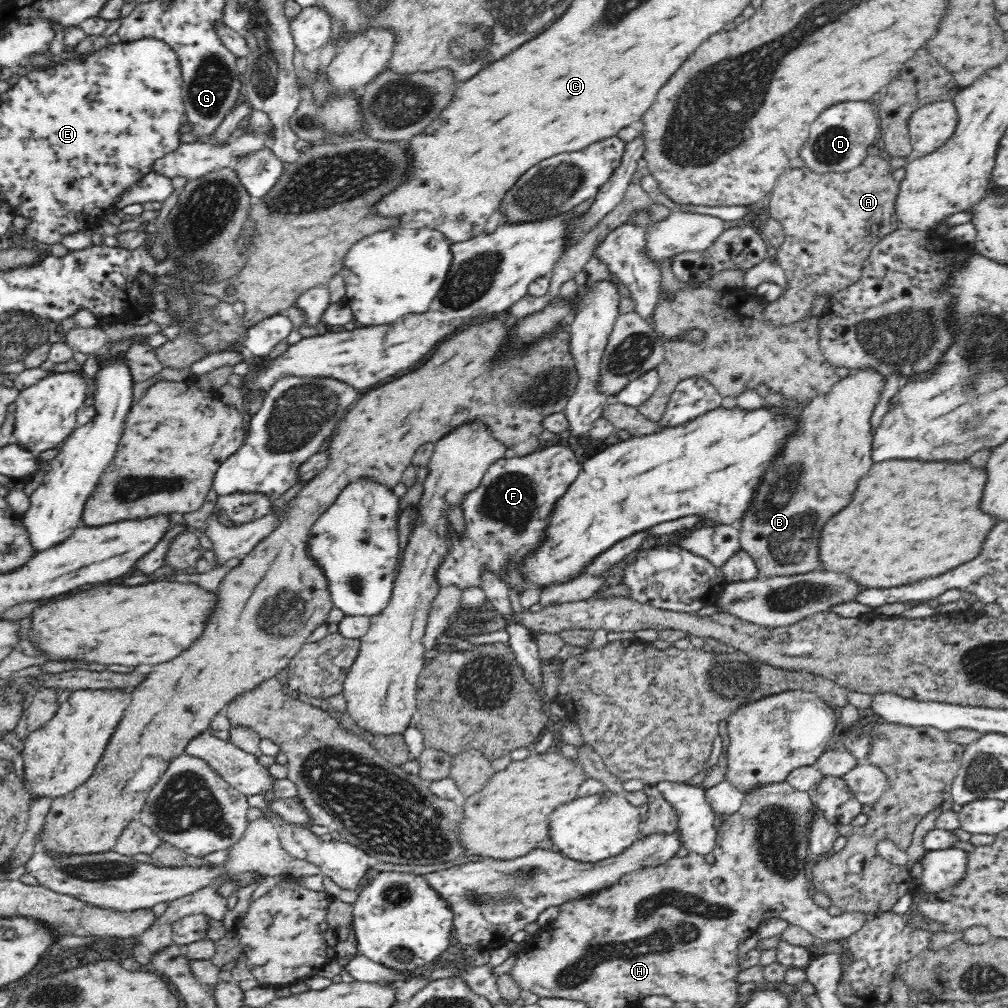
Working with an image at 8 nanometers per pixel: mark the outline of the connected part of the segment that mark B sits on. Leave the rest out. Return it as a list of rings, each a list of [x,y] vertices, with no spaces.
[[[875,368],[866,370],[850,369],[850,374],[832,385],[828,394],[815,396],[807,401],[807,406],[797,416],[798,432],[788,436],[784,450],[776,462],[766,468],[756,496],[739,522],[739,542],[756,561],[758,574],[762,577],[790,576],[807,573],[820,568],[822,561],[818,555],[820,532],[824,524],[842,508],[858,488],[858,480],[872,466],[873,434],[870,431],[870,417],[878,403],[886,378]]]

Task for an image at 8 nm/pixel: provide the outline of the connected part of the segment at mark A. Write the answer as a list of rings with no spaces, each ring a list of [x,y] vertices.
[[[866,155],[859,165],[846,172],[816,173],[808,167],[789,168],[770,191],[769,216],[783,226],[784,242],[777,248],[777,260],[784,269],[787,289],[778,299],[765,306],[764,319],[770,325],[787,325],[808,316],[814,308],[816,296],[830,299],[832,294],[848,288],[860,280],[863,262],[870,251],[888,233],[901,227],[897,219],[895,200],[899,182],[890,167],[890,161],[880,156]]]

